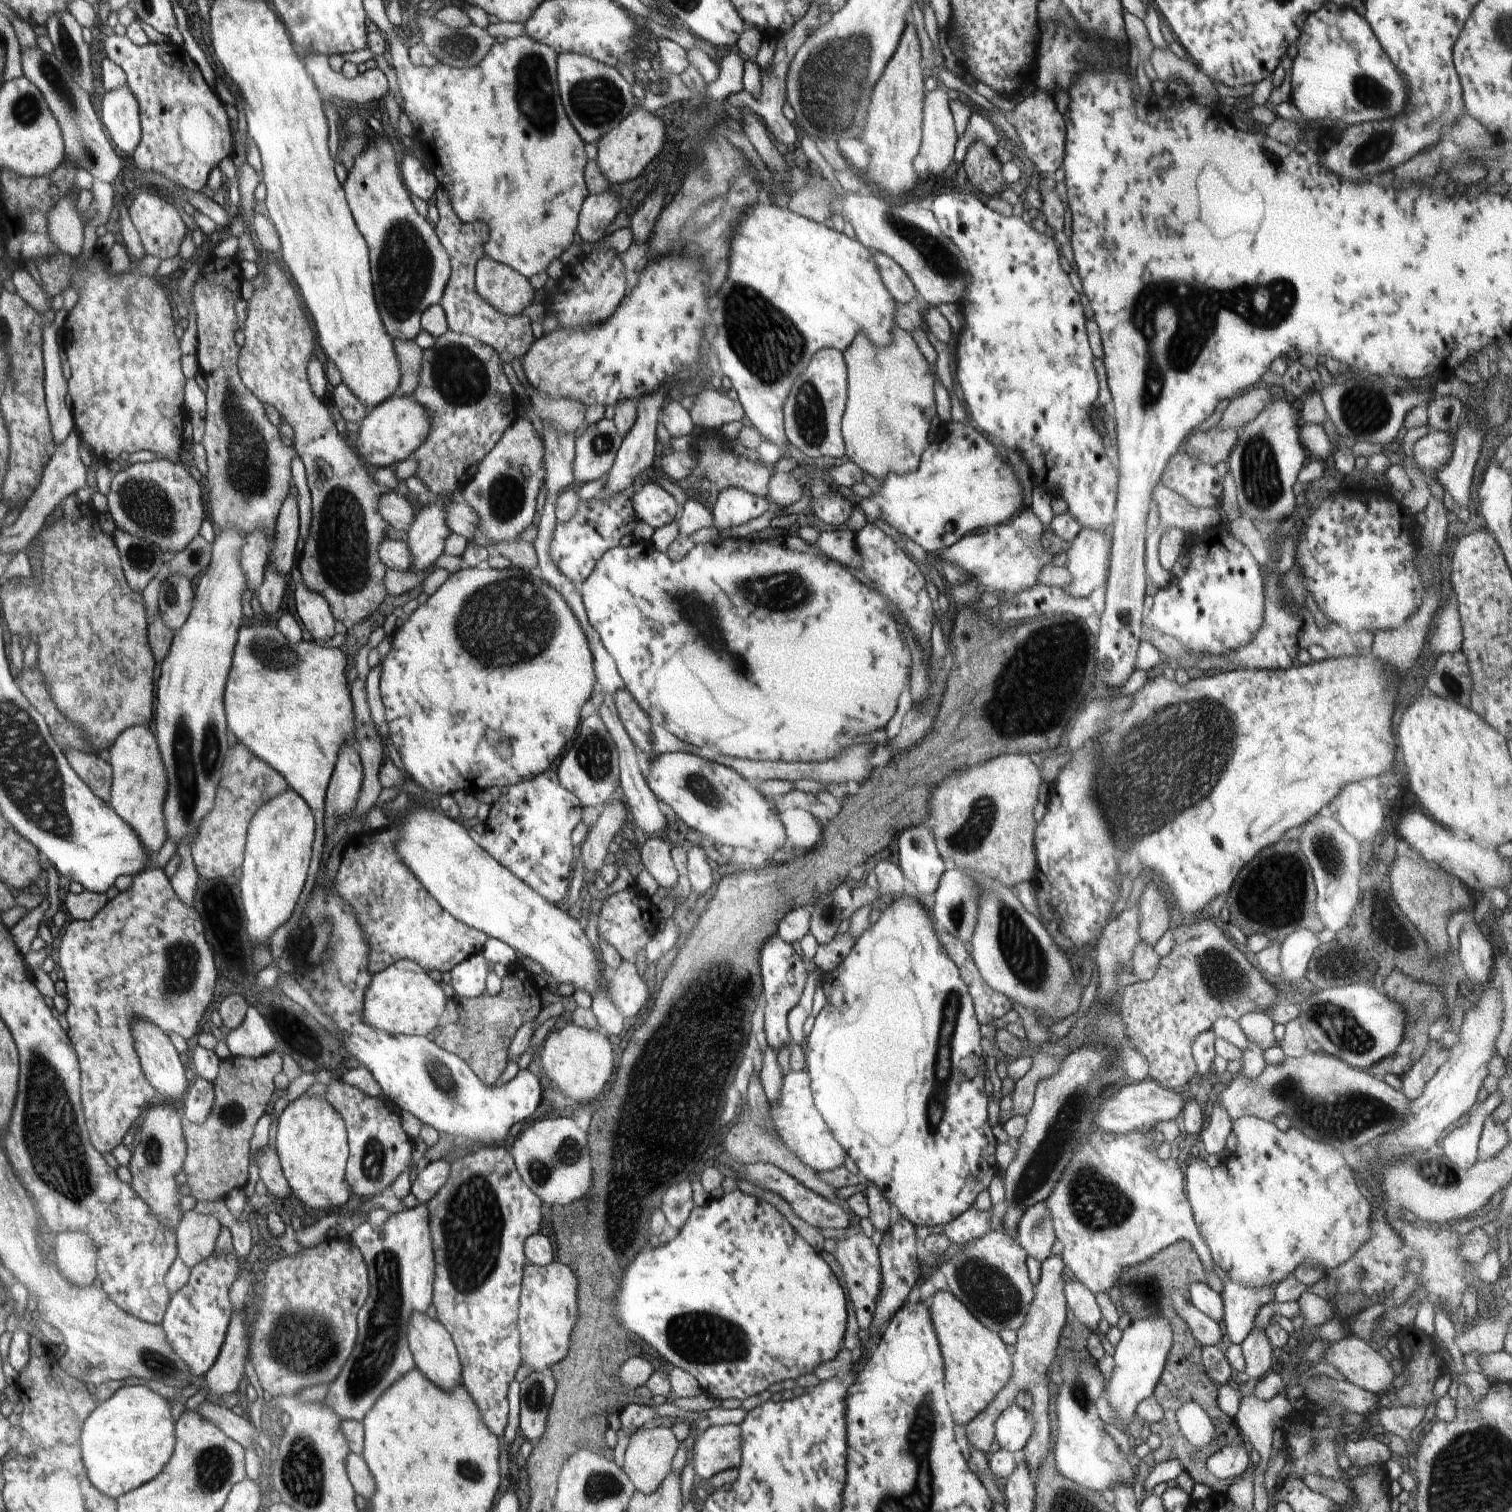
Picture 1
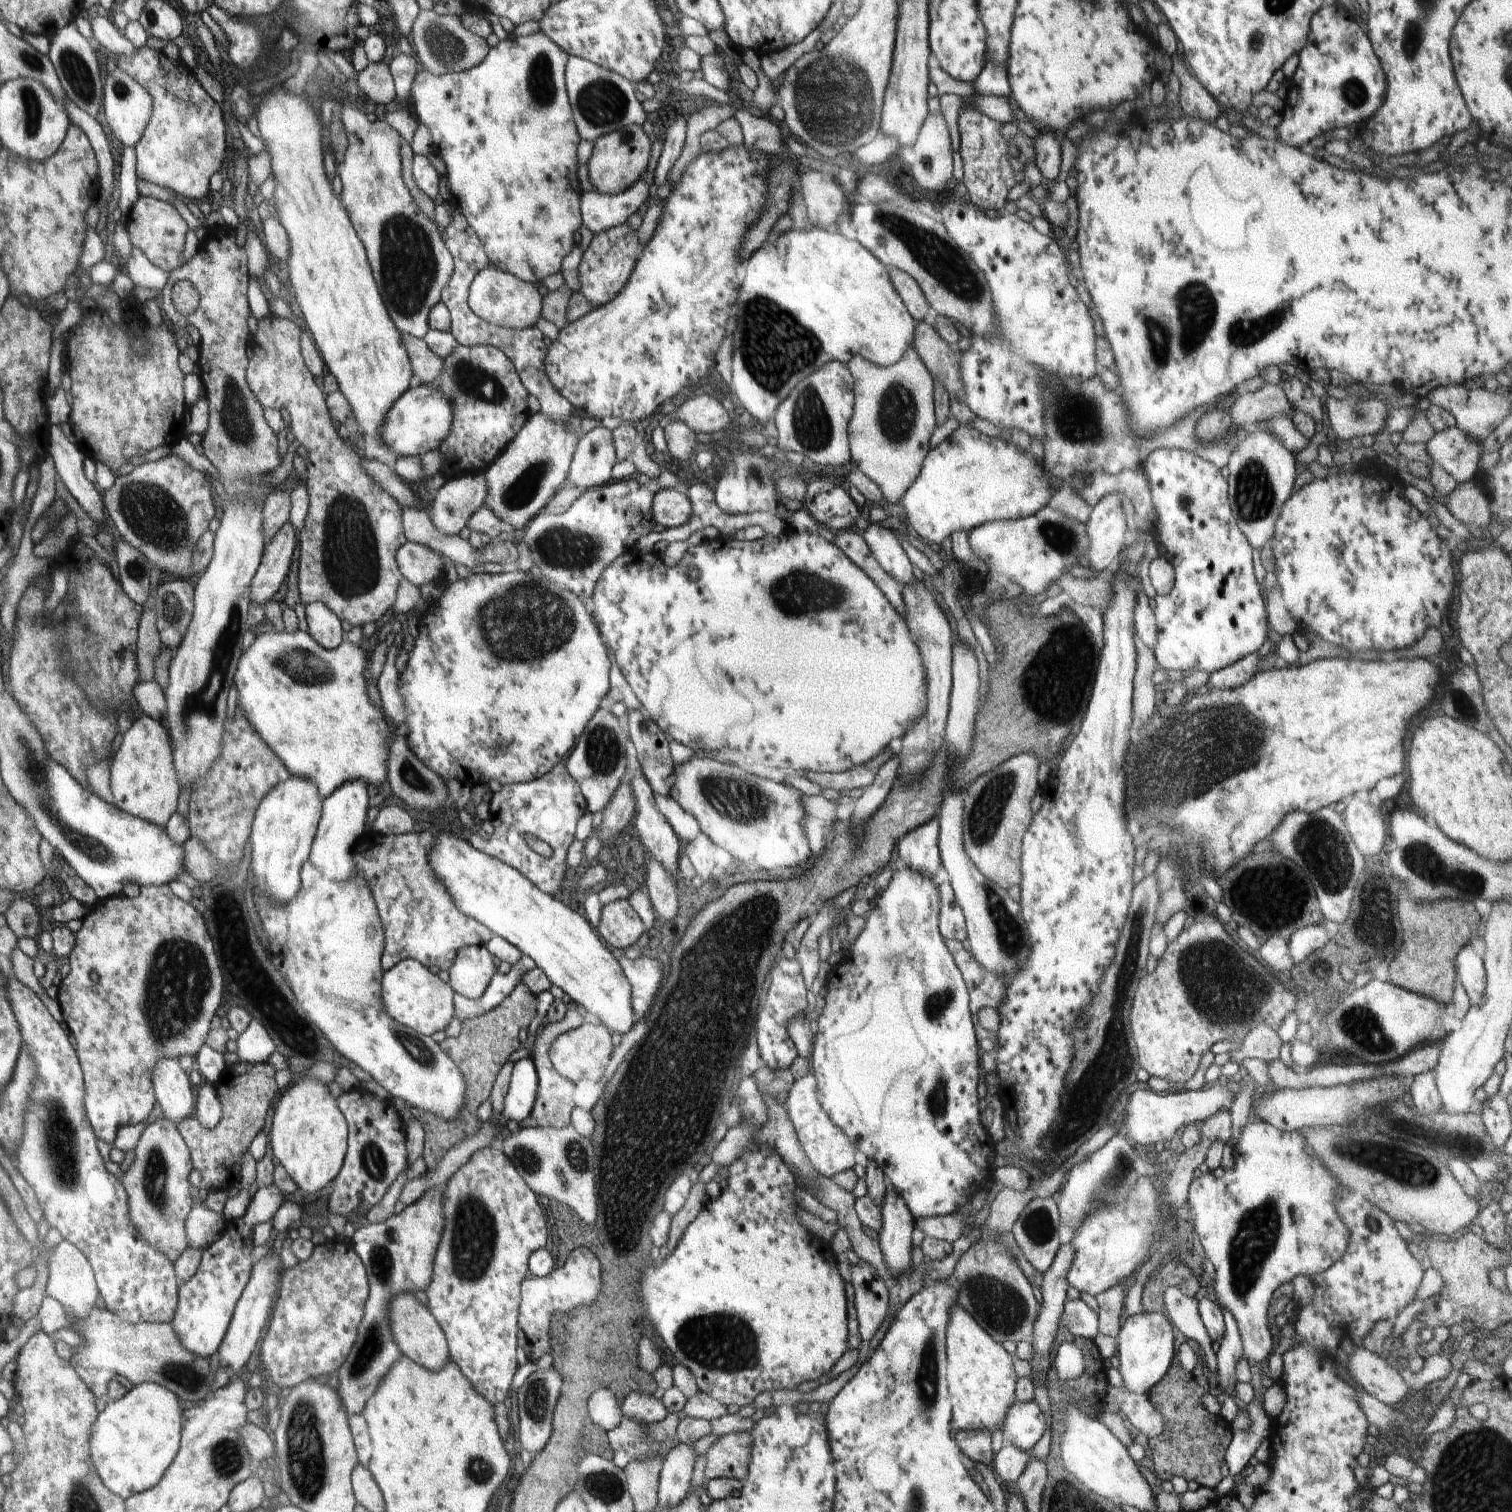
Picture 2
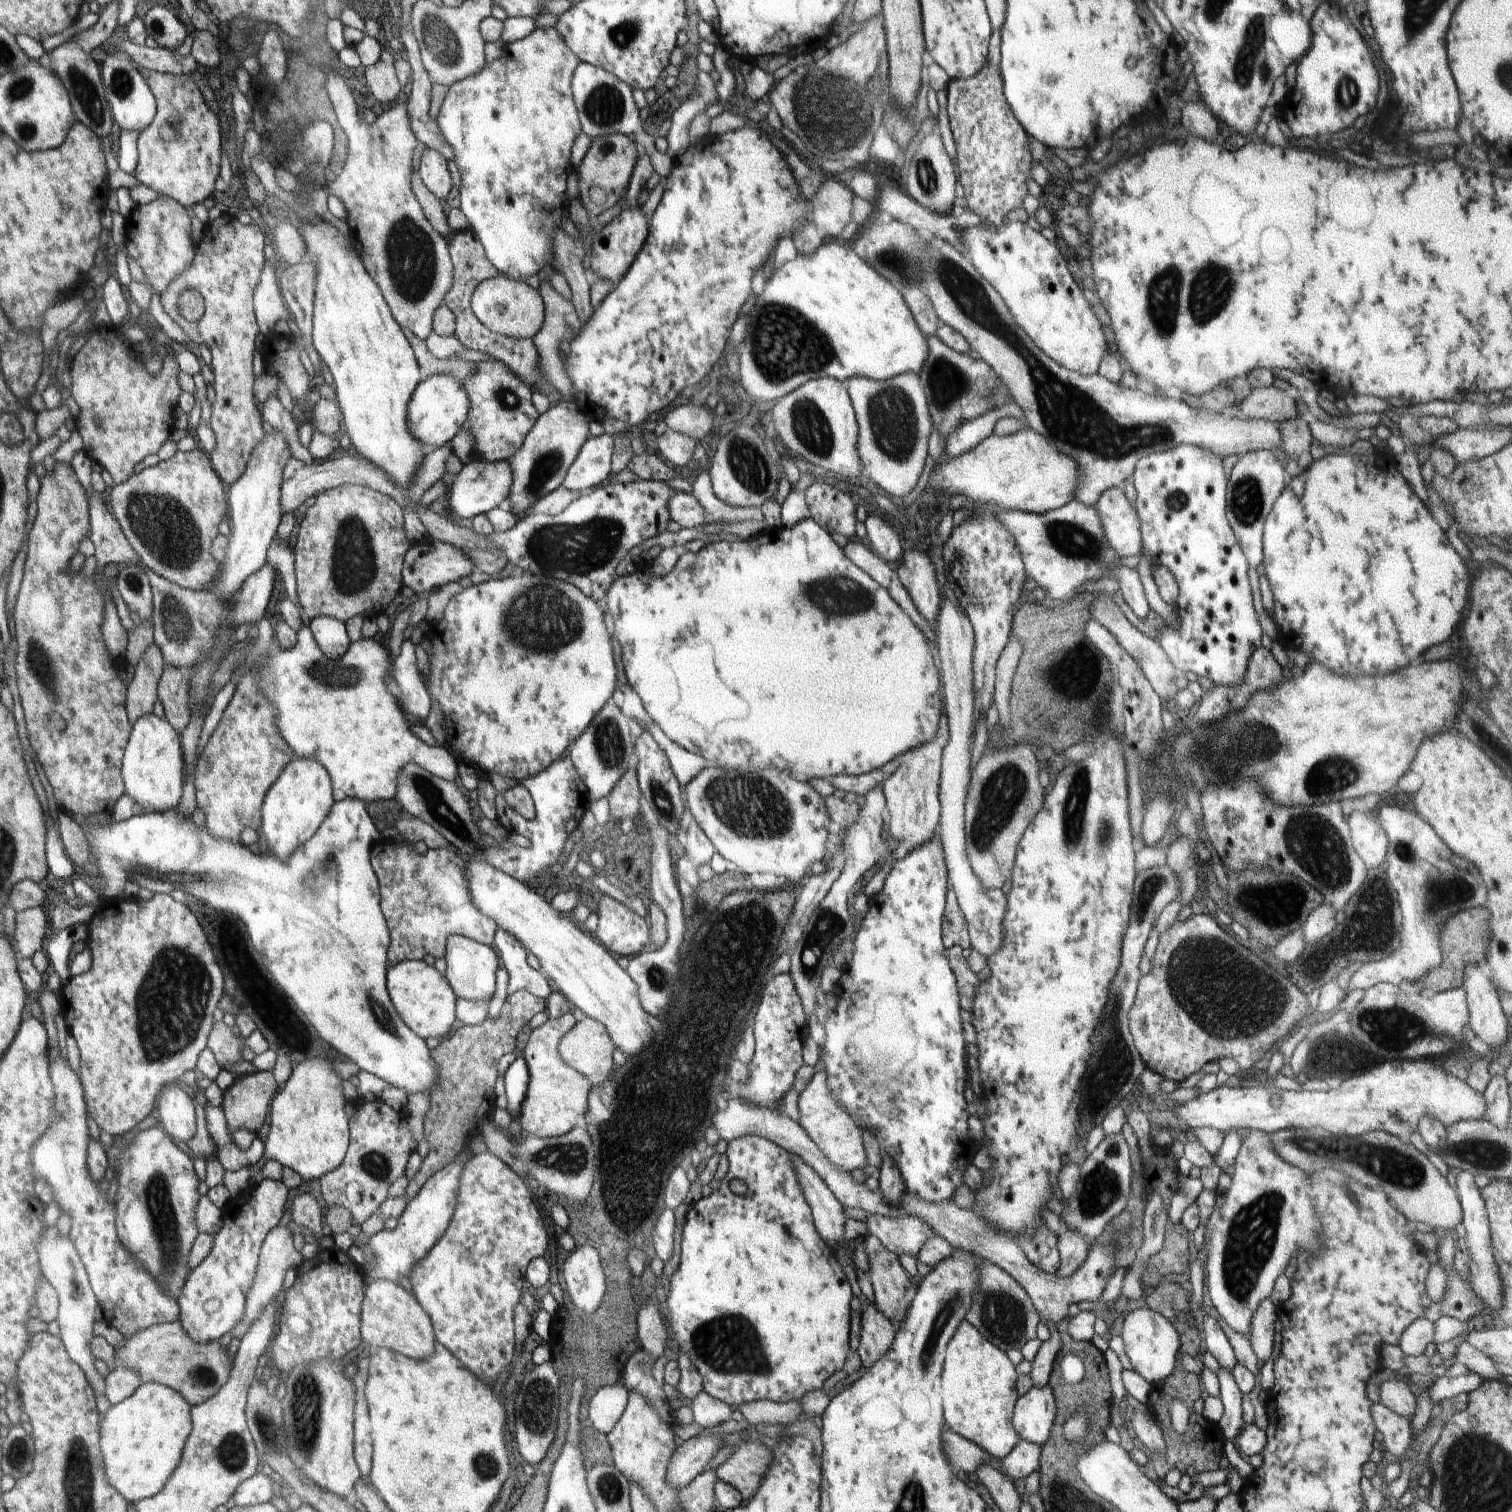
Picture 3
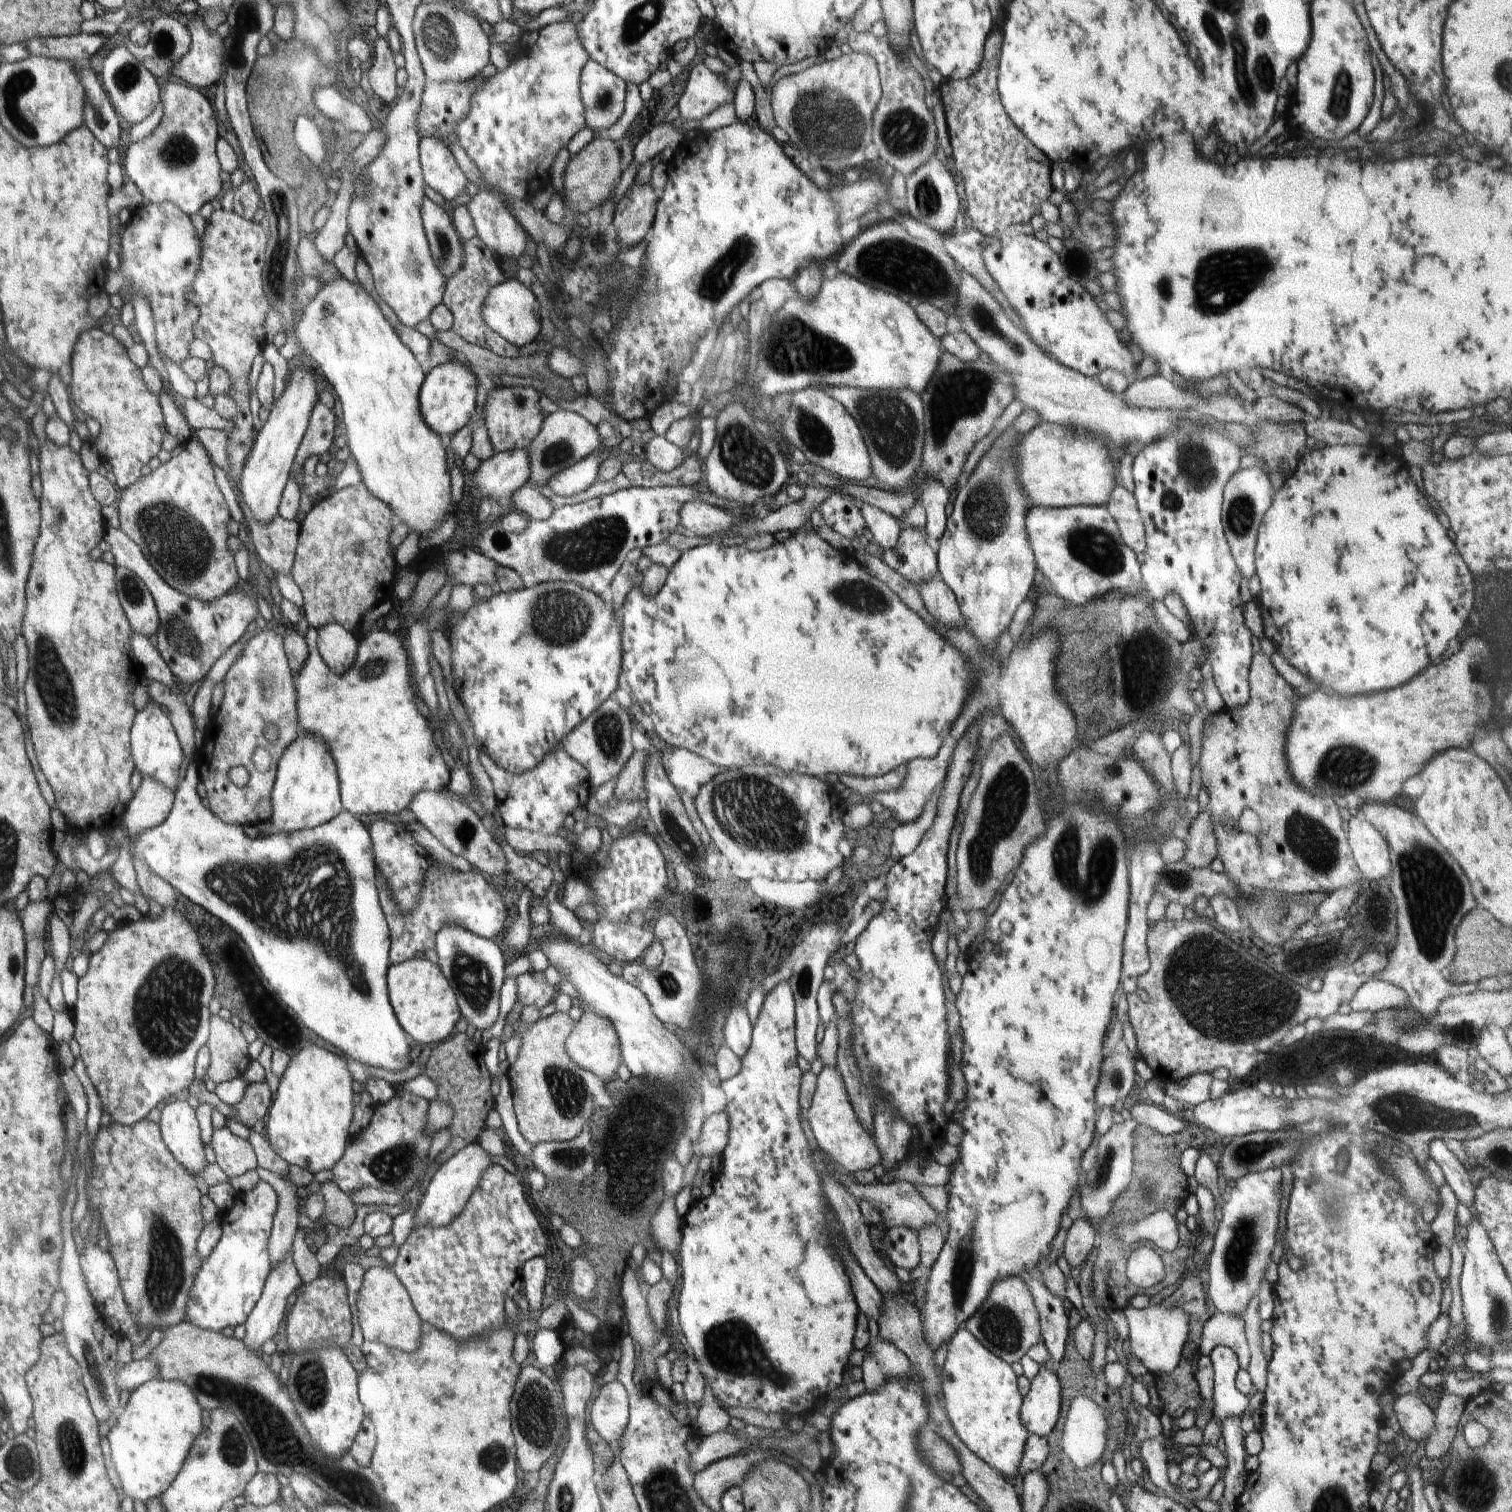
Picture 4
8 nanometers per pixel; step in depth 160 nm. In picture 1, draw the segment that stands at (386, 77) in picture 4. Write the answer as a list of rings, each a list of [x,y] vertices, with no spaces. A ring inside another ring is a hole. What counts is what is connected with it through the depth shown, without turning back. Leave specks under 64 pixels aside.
[[[308,54],[303,63],[324,102],[328,102],[332,96],[338,96],[342,100],[362,103],[376,100],[380,103],[390,90],[386,75],[378,67],[367,69],[354,79],[347,79],[341,72],[334,72],[330,68],[326,55]]]

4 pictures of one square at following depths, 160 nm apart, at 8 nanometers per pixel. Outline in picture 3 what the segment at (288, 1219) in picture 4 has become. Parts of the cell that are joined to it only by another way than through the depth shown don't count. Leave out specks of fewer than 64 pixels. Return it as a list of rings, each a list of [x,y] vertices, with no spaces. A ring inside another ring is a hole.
[[[279,1224],[272,1228],[272,1230],[269,1230],[265,1236],[259,1254],[255,1279],[245,1302],[245,1315],[242,1322],[231,1330],[232,1338],[235,1336],[242,1338],[247,1333],[250,1325],[256,1319],[259,1319],[259,1314],[263,1311],[263,1308],[278,1296],[278,1292],[283,1289],[282,1283],[284,1282],[286,1270],[293,1266],[298,1268],[304,1262],[305,1258],[302,1256],[302,1253],[293,1245],[292,1236],[292,1232],[286,1225]]]

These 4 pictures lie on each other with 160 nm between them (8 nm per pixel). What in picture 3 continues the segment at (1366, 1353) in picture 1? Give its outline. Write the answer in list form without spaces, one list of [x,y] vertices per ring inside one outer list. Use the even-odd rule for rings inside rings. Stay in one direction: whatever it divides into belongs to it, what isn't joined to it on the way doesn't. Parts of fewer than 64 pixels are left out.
[[[1396,1378],[1380,1386],[1379,1402],[1398,1416],[1410,1419],[1416,1412],[1416,1397],[1408,1384]]]

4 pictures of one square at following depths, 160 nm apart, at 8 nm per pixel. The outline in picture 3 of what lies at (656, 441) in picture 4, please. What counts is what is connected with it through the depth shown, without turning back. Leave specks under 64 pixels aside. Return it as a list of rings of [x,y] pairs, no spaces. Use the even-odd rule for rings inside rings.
[[[667,429],[657,440],[658,450],[668,463],[692,470],[694,466],[692,454],[698,441],[672,429]]]

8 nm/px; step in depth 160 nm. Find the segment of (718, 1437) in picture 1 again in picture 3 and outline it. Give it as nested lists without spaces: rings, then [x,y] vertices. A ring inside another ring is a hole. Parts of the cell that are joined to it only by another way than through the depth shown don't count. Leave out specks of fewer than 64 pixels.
[[[743,1441],[736,1445],[734,1454],[715,1471],[716,1476],[736,1488],[746,1502],[756,1494],[772,1464],[773,1452],[764,1443]]]

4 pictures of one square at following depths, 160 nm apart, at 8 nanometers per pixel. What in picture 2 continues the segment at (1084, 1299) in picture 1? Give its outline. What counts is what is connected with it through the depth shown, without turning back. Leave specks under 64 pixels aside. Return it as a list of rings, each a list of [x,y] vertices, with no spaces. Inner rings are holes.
[[[1082,1299],[1067,1300],[1059,1326],[1074,1336],[1094,1340],[1099,1333],[1099,1316]]]

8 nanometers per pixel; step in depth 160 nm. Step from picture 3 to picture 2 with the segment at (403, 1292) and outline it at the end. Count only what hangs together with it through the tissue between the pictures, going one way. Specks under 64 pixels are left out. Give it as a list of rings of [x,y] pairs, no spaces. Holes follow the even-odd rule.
[[[413,1293],[395,1294],[387,1308],[388,1326],[392,1340],[398,1346],[402,1355],[410,1357],[420,1366],[437,1371],[450,1359],[449,1348],[445,1334],[426,1305],[422,1305]]]

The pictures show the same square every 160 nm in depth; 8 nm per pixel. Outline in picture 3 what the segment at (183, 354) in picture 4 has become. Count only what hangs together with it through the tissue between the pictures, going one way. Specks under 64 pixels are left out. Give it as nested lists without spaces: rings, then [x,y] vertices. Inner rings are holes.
[[[162,195],[137,206],[126,218],[127,254],[143,270],[156,294],[161,295],[179,274],[192,266],[195,246],[191,237],[190,213],[173,198]]]

